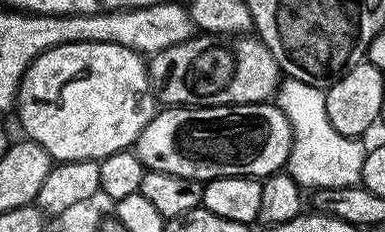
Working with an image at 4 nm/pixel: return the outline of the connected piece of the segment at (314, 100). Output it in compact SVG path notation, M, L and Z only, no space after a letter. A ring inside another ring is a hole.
M286 77L278 85L275 105L281 109L283 116L287 116L287 120L293 129L293 143L289 153L287 173L300 186L306 191L312 192L315 190L330 190L340 186L356 186L361 182L361 169L365 163L366 147L361 147L362 143L358 139L343 136L339 132L335 132L335 128L331 128L331 120L327 120L325 90L322 87L303 84L303 80Z

